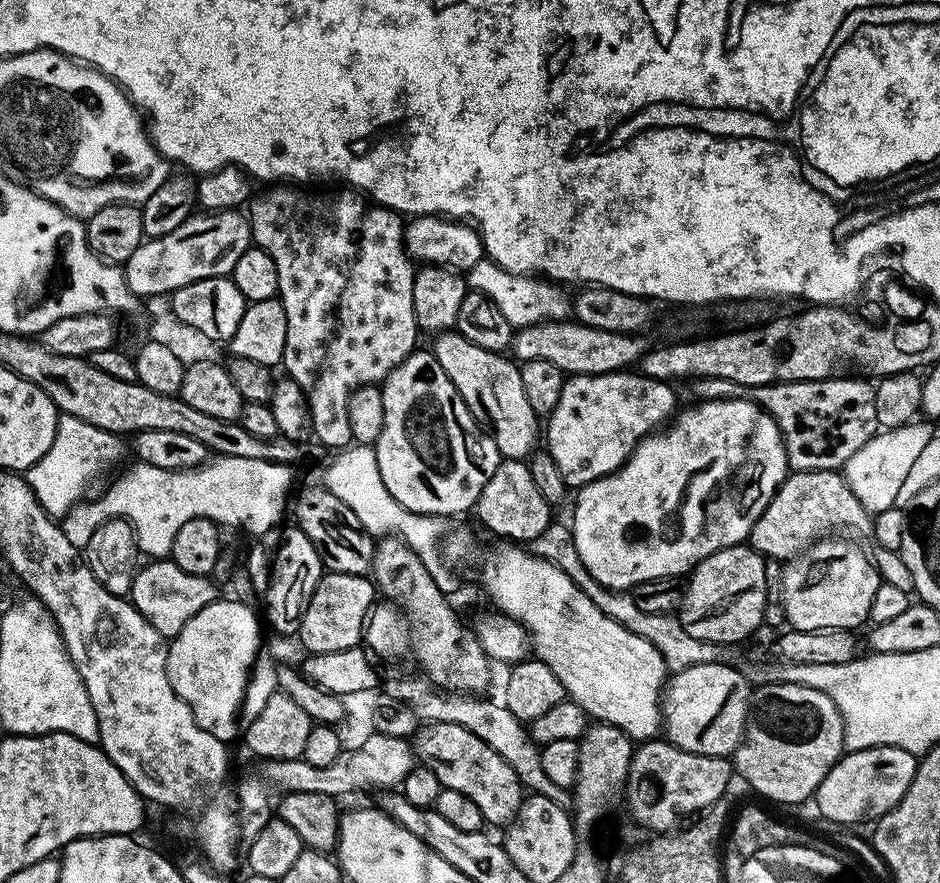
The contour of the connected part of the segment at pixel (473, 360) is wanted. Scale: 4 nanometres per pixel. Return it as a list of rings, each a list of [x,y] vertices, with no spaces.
[[[455,330],[439,333],[433,340],[432,351],[438,364],[446,371],[450,382],[462,395],[468,408],[481,410],[488,418],[492,440],[503,459],[527,459],[537,449],[539,417],[524,393],[519,365],[503,353],[474,345]]]

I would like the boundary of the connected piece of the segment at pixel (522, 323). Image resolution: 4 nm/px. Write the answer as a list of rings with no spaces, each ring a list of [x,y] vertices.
[[[487,258],[478,262],[464,277],[471,291],[486,293],[491,298],[513,329],[540,324],[544,320],[569,319],[573,315],[574,302],[571,295],[568,296],[565,293],[567,291],[555,281],[535,275],[514,275]]]

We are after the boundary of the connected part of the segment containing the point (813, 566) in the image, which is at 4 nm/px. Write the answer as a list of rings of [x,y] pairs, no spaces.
[[[825,538],[815,541],[795,559],[783,565],[782,586],[784,587],[784,609],[788,624],[804,632],[825,632],[828,629],[859,629],[859,624],[869,619],[871,603],[882,583],[876,565],[869,553],[859,548],[859,543],[848,538]]]

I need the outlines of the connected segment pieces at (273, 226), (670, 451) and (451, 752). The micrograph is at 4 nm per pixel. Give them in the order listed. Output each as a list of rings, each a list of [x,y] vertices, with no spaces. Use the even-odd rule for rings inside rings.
[[[280,182],[275,186],[268,186],[261,196],[253,195],[250,200],[250,223],[252,225],[252,238],[255,247],[262,249],[270,258],[274,258],[274,266],[278,270],[278,298],[286,310],[286,350],[282,361],[287,375],[302,390],[308,399],[310,406],[310,418],[312,419],[313,433],[320,436],[350,437],[350,414],[348,403],[350,394],[367,384],[383,385],[384,379],[392,373],[409,356],[417,351],[416,336],[418,329],[414,318],[414,278],[416,268],[411,255],[404,249],[404,226],[405,221],[401,213],[393,212],[391,208],[373,202],[363,191],[353,190],[351,187],[341,187],[341,192],[333,196],[327,196],[324,192],[303,192],[303,187],[293,186],[288,182]]]
[[[701,399],[694,404],[696,405],[693,408],[688,408],[685,412],[683,410],[677,411],[674,419],[667,426],[645,436],[639,446],[632,451],[628,461],[617,472],[612,472],[608,476],[583,485],[577,491],[580,493],[576,496],[576,509],[572,512],[570,527],[574,546],[578,550],[578,558],[582,558],[582,566],[586,566],[586,570],[590,570],[590,574],[599,584],[612,589],[613,592],[635,590],[642,582],[650,582],[667,576],[683,577],[685,574],[691,573],[692,569],[710,554],[735,544],[745,543],[749,539],[751,528],[758,522],[759,516],[763,514],[781,484],[789,476],[790,469],[783,436],[770,413],[764,411],[753,399]]]
[[[454,722],[425,723],[416,729],[414,752],[423,767],[434,770],[443,787],[466,794],[482,810],[482,818],[489,825],[507,826],[518,814],[526,796],[519,777],[494,749],[466,727]]]

